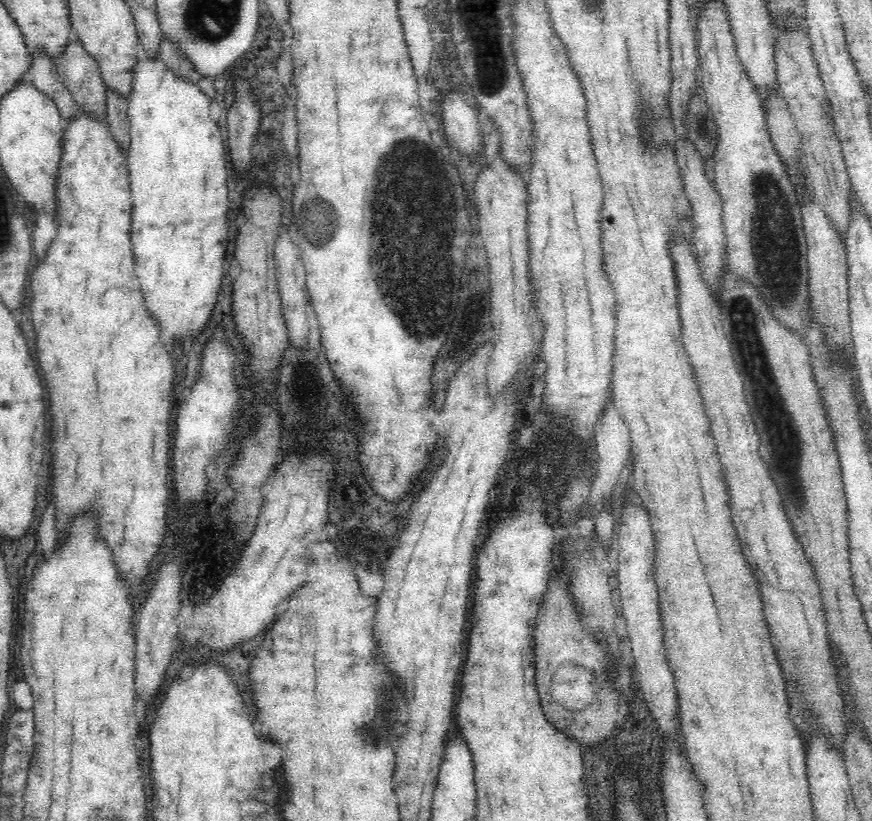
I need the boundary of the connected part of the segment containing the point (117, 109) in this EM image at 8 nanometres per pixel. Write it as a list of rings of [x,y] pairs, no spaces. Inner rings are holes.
[[[108,86],[105,88],[105,112],[108,119],[108,127],[114,133],[120,147],[128,152],[132,142],[131,126],[127,115],[128,99],[118,93],[116,89]]]

